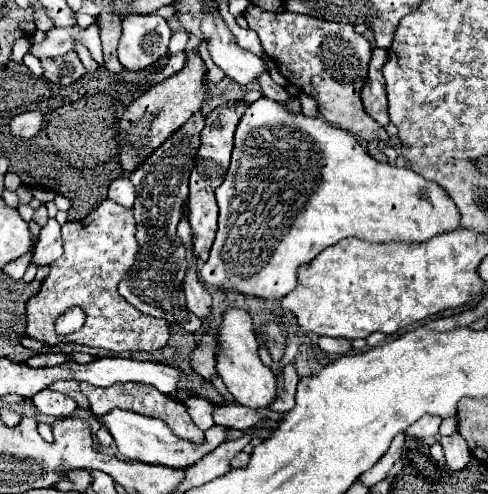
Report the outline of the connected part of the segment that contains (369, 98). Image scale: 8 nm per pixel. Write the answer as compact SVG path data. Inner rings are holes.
M374 48L370 68L368 68L368 80L362 86L362 104L364 110L380 124L386 126L388 120L388 100L386 100L386 84L382 76L382 66L388 60L388 52L382 48Z

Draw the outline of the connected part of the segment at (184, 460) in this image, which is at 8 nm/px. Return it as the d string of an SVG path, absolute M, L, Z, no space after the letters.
M118 408L108 412L106 416L98 418L98 422L112 432L112 436L118 444L118 452L122 456L126 456L128 460L154 464L154 466L168 466L168 468L176 468L176 470L186 470L188 466L200 462L206 454L210 454L214 448L218 448L226 436L226 428L212 426L210 430L206 430L202 444L192 444L188 440L178 438L168 428L168 424L162 422L160 418L152 418L152 416L144 416L144 414L136 414L136 412L128 412L128 410L118 410Z

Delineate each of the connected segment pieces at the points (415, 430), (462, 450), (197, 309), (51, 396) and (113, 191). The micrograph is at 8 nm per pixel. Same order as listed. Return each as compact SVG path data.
M426 414L422 416L418 422L414 422L406 434L408 436L416 436L416 438L424 438L424 436L436 436L438 434L438 426L440 426L442 418L440 416L432 416L432 414Z
M458 432L454 436L450 436L450 438L440 438L440 444L442 444L444 454L446 454L446 464L452 470L466 468L466 464L468 464L472 454L470 454L468 442Z
M190 266L186 270L186 276L184 276L186 302L188 302L190 312L194 312L198 318L210 316L210 320L212 320L212 298L208 294L206 286L198 280L198 274L196 272L198 272L196 266Z
M44 388L42 392L38 392L32 398L32 402L40 414L54 416L54 418L66 418L78 408L78 404L70 396L62 392L54 392L50 388Z
M118 178L118 180L114 180L114 182L110 184L108 198L110 198L112 202L124 206L124 208L132 208L134 198L136 198L136 194L134 194L134 186L130 184L128 178Z

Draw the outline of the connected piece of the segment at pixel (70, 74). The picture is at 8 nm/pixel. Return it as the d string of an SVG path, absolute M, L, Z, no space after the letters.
M68 52L60 58L46 58L42 60L42 68L44 68L44 78L58 86L70 86L72 82L76 82L86 74L76 52Z

